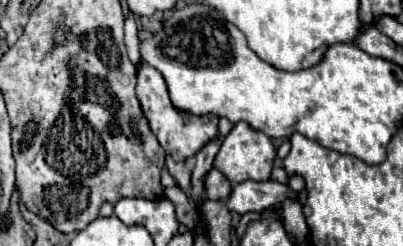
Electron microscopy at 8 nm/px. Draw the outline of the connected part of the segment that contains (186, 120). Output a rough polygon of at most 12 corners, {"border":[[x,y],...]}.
{"border":[[141,64],[137,98],[175,162],[219,134],[215,116],[181,114],[165,80]]}

